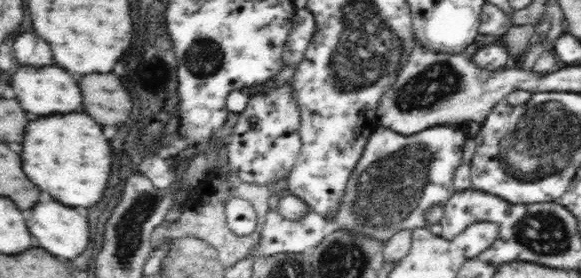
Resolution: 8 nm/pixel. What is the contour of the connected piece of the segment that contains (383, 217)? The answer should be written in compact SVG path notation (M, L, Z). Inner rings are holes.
M464 122L455 125L433 125L410 136L392 133L391 130L378 125L369 136L362 156L351 172L338 211L334 213L333 219L326 221L326 233L337 230L356 231L378 239L384 245L399 231L428 228L430 224L424 217L425 210L432 206L445 207L449 198L456 193L453 176L455 170L463 164L463 146L468 137L462 129L463 124Z

